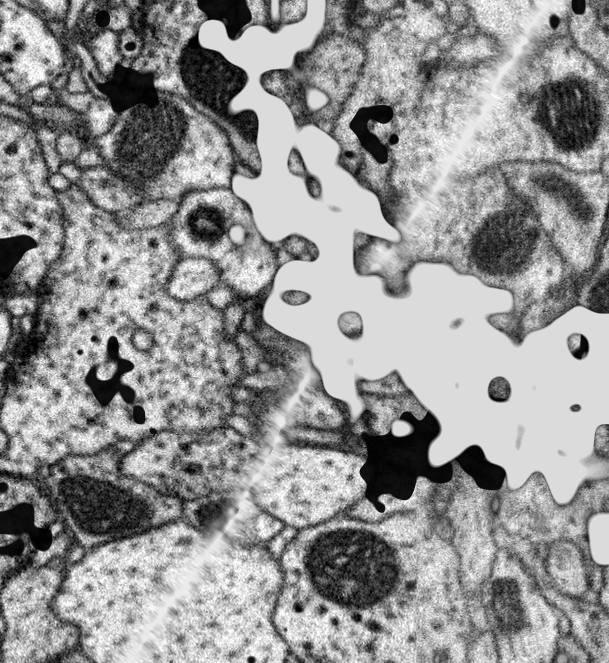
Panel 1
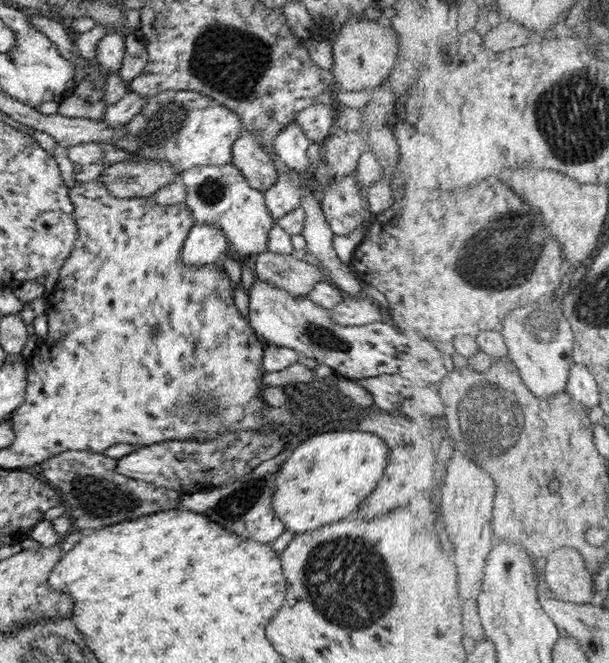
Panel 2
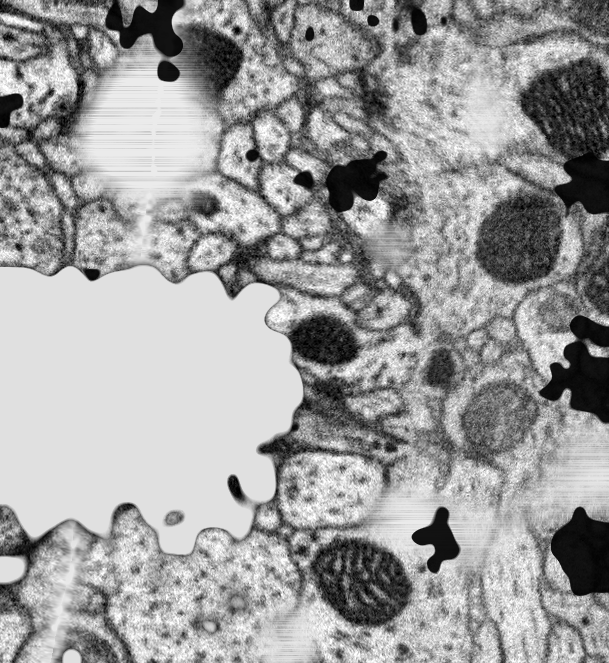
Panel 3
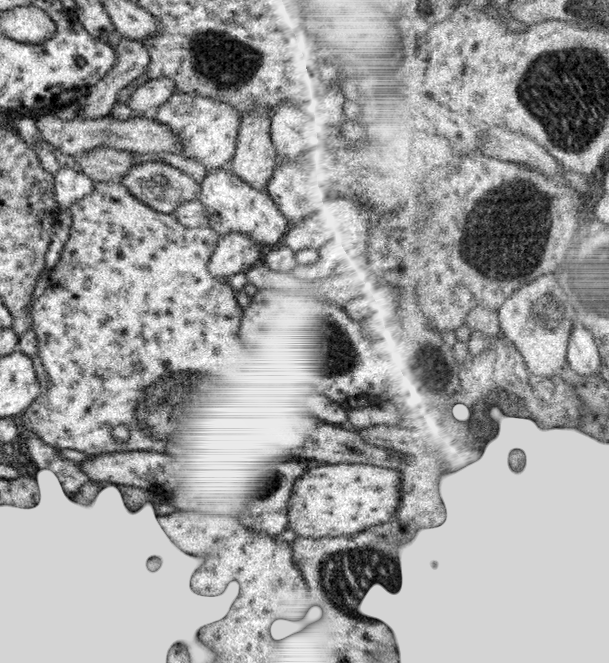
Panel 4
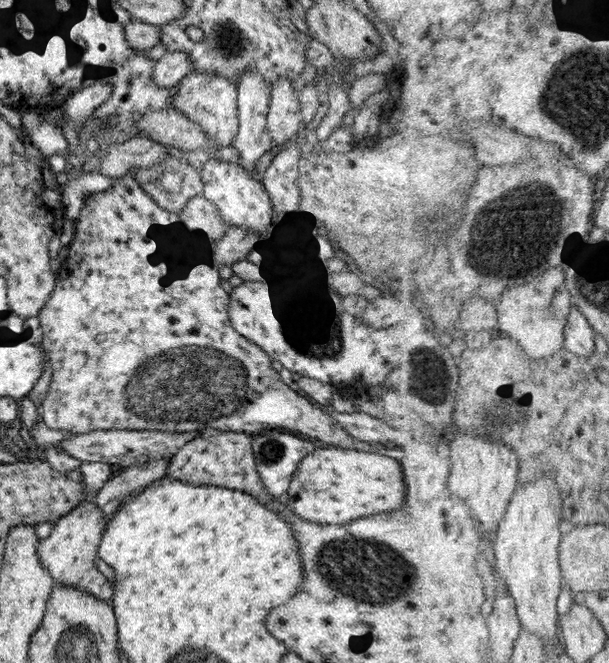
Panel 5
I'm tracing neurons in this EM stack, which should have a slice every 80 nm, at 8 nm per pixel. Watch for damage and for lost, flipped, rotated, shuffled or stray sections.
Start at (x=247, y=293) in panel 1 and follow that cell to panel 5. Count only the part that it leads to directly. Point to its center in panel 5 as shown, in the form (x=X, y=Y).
(x=242, y=202)

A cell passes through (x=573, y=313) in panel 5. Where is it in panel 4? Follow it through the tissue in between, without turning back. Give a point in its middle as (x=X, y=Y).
(x=585, y=356)

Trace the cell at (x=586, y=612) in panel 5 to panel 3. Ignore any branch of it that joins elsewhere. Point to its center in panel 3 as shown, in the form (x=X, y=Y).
(x=567, y=654)

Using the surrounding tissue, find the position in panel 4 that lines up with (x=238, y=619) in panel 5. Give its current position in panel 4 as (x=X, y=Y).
(x=255, y=637)

